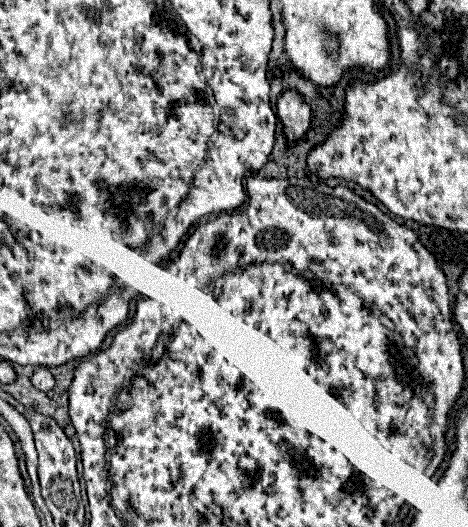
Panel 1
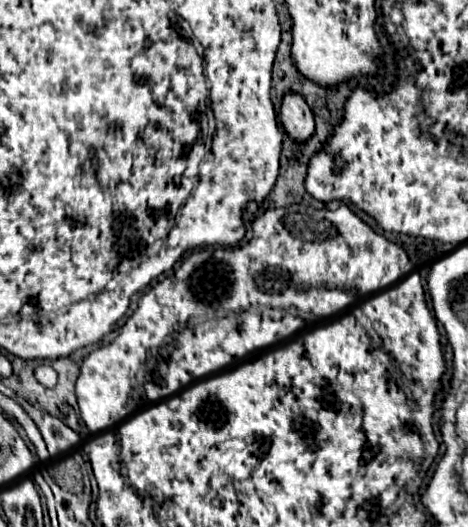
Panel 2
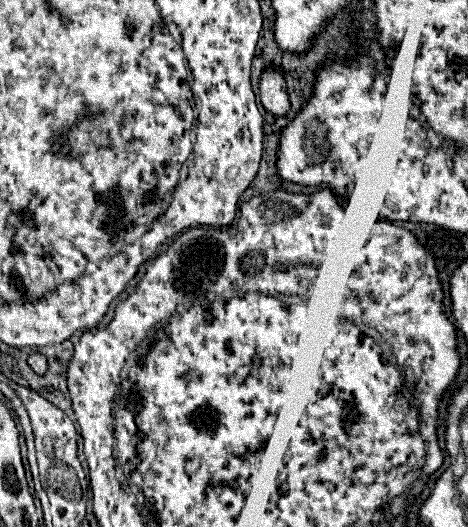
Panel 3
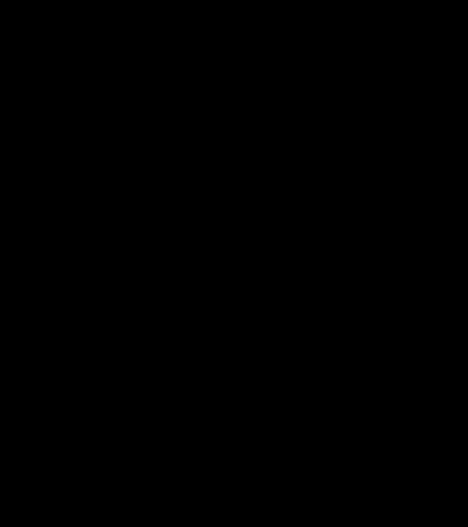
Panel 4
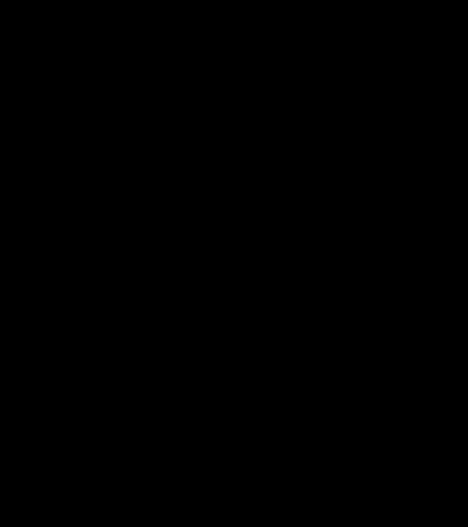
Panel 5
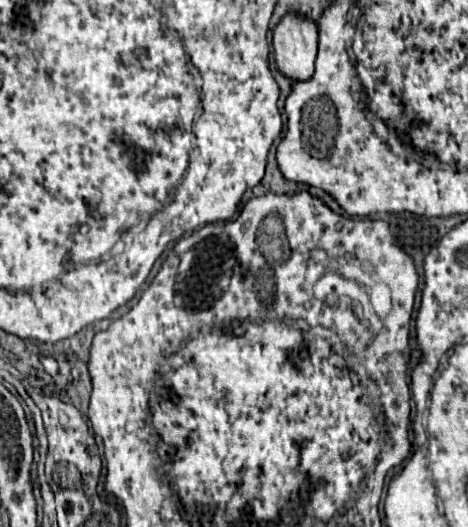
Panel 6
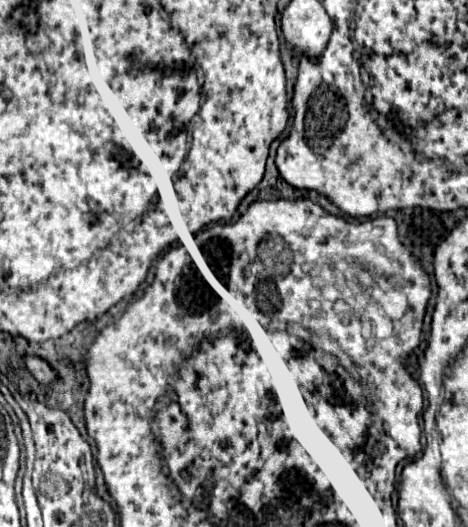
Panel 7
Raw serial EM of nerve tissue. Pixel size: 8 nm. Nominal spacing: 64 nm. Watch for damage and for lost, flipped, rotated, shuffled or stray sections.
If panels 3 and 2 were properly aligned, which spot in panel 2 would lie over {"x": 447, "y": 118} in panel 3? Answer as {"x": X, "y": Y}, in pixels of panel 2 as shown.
{"x": 440, "y": 130}

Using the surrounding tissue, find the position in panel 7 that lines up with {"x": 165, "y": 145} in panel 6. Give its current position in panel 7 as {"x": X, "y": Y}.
{"x": 167, "y": 143}

